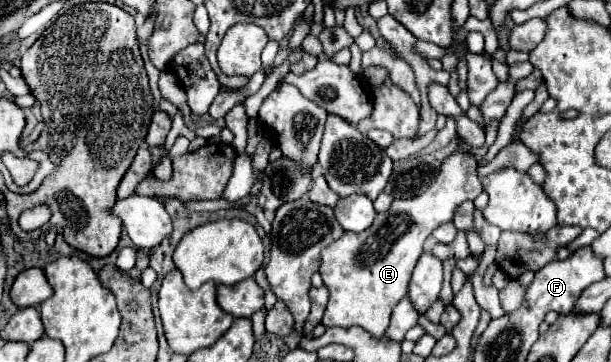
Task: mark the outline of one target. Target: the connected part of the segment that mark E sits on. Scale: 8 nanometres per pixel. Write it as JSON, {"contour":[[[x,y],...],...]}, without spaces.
{"contour":[[[459,138],[459,146],[449,154],[435,182],[417,198],[393,200],[391,208],[377,214],[371,228],[355,234],[345,232],[339,240],[321,250],[321,276],[329,290],[329,304],[323,316],[325,328],[361,326],[373,338],[383,338],[395,304],[405,296],[413,266],[417,264],[425,238],[443,222],[453,218],[455,208],[465,200],[475,200],[483,192],[477,176],[477,160]]]}

